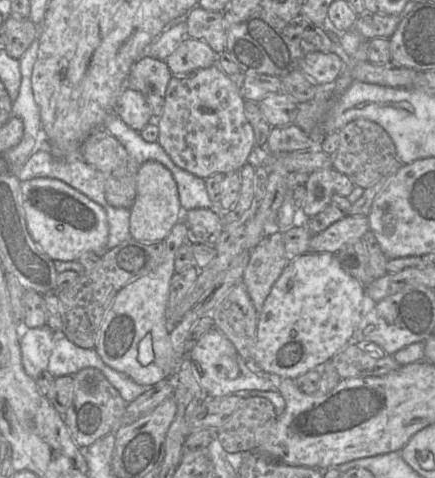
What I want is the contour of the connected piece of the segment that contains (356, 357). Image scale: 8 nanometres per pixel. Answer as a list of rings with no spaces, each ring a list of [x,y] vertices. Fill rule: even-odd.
[[[357,345],[349,346],[343,352],[336,353],[331,362],[342,379],[377,377],[402,367],[392,355],[374,358],[358,348]]]

